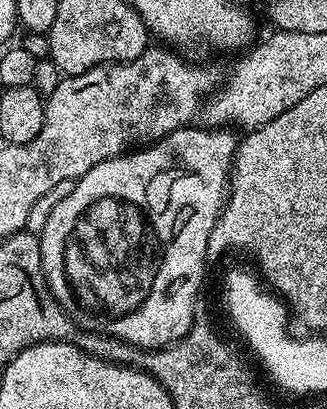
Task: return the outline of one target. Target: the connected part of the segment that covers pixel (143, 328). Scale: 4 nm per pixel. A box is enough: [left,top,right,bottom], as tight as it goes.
[38,125,238,349]

